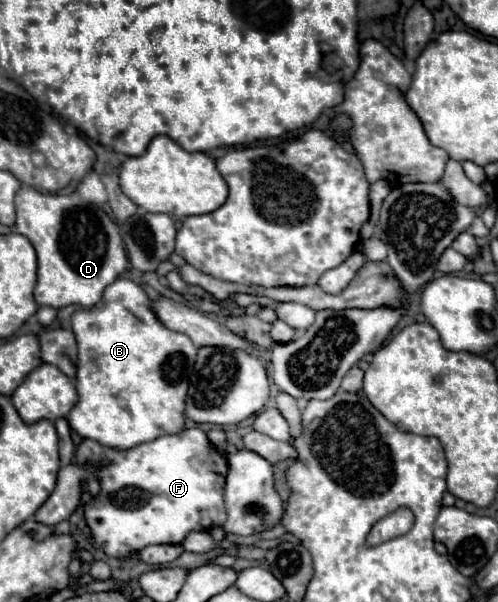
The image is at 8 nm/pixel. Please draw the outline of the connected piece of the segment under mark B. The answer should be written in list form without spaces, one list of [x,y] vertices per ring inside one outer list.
[[[117,279],[115,283],[105,287],[101,301],[93,309],[75,311],[71,317],[71,325],[79,347],[75,383],[79,399],[67,421],[79,437],[93,439],[101,445],[117,449],[131,449],[161,435],[183,431],[183,407],[197,347],[187,335],[163,327],[153,309],[153,301],[149,299],[143,287],[129,279]]]

